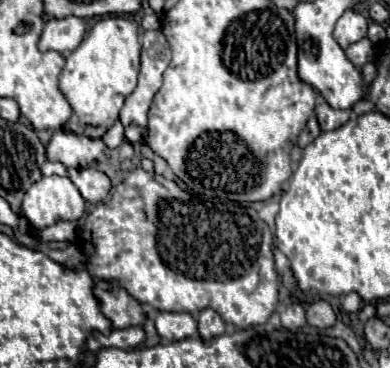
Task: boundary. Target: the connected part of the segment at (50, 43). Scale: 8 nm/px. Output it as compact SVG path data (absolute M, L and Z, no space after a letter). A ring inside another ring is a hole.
M67 16L61 20L51 18L41 34L39 50L55 50L55 52L71 52L75 50L85 36L85 22L77 16Z

